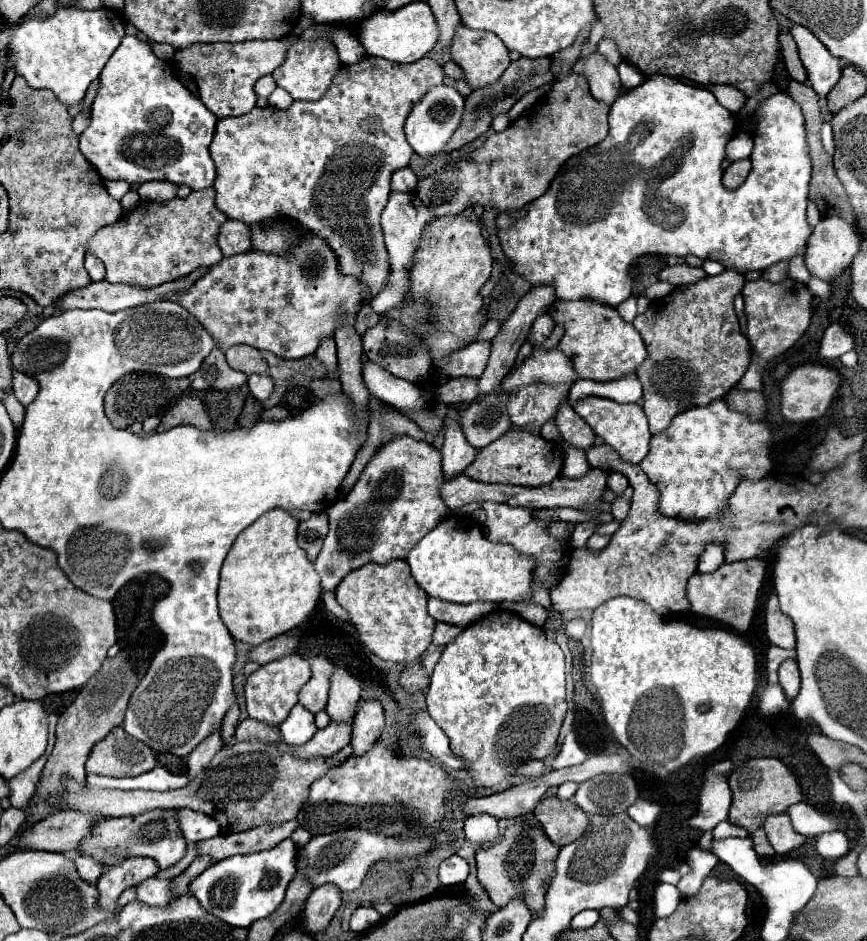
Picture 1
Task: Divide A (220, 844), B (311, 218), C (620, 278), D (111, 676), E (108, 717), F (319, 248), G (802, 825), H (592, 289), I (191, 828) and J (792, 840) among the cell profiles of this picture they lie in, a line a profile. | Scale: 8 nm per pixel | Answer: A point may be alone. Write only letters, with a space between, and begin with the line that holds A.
A
B
C H
D E
F
G
I
J

